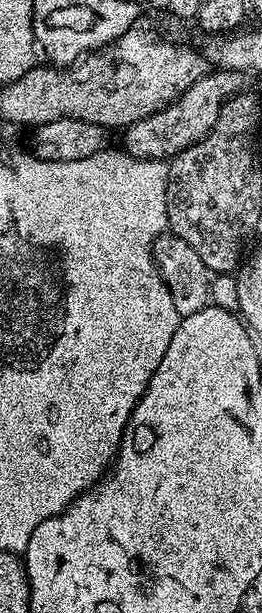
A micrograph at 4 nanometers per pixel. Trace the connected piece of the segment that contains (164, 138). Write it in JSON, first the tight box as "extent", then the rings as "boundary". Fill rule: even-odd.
{"extent":[123,69,245,161],"boundary":[[[217,69],[212,73],[205,74],[202,79],[195,81],[195,85],[191,85],[191,89],[187,93],[183,93],[183,97],[179,97],[171,105],[167,105],[167,109],[159,109],[159,113],[151,113],[151,117],[143,117],[143,121],[135,121],[131,126],[124,128],[125,144],[123,144],[123,150],[125,154],[134,155],[137,159],[168,161],[179,153],[183,153],[183,149],[195,145],[212,129],[225,101],[244,90],[243,79],[245,79],[245,75],[241,71],[222,71]]]}

